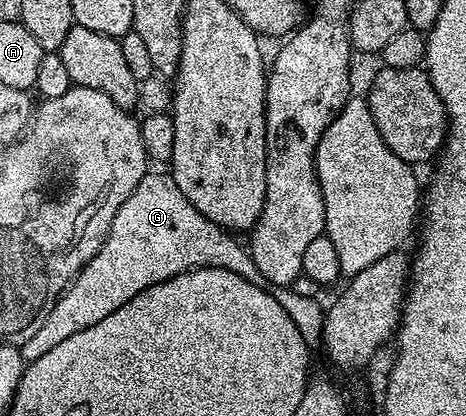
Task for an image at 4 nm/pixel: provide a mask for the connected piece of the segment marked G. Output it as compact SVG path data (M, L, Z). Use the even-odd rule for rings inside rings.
M145 173L143 180L139 180L139 184L135 184L135 192L131 192L131 196L127 196L127 200L123 200L123 204L119 204L119 212L115 212L115 220L111 220L111 228L107 232L99 252L95 252L93 259L83 266L81 271L73 277L72 282L65 287L55 308L51 308L51 316L47 316L47 320L43 320L39 332L35 332L35 336L31 336L31 340L27 340L20 346L21 358L27 364L39 360L39 356L51 352L51 348L55 348L55 344L59 344L59 340L67 340L67 336L75 336L75 332L83 332L83 328L91 328L91 324L99 324L99 320L103 320L103 316L111 316L111 312L115 312L115 308L123 308L123 304L127 304L127 300L139 296L139 292L160 282L171 280L180 274L186 274L191 269L223 268L227 272L235 272L239 276L243 276L243 280L260 283L262 281L261 273L259 268L255 268L248 249L242 243L240 246L233 238L236 237L230 231L207 220L207 216L203 216L203 212L199 212L199 208L195 208L195 204L191 204L187 200L187 196L183 196L183 192L179 192L172 173Z

